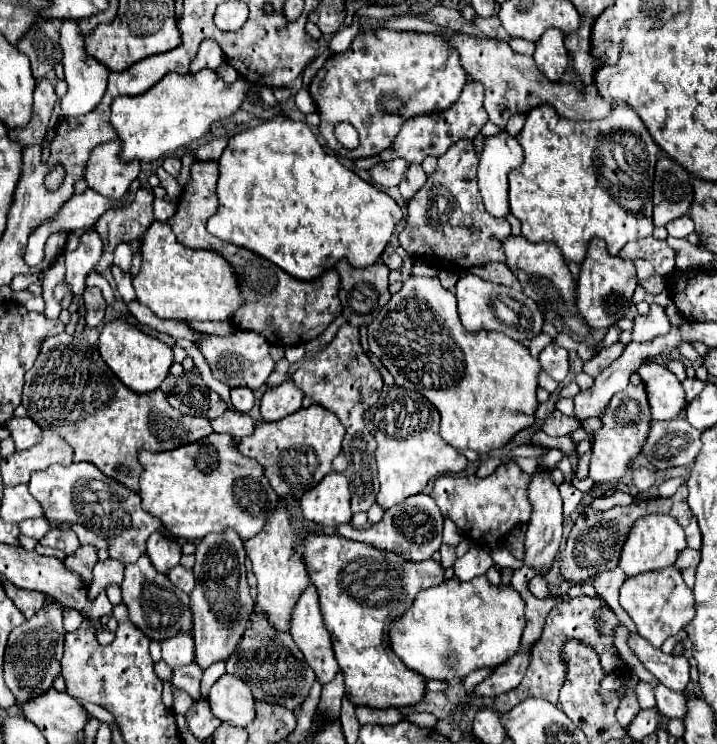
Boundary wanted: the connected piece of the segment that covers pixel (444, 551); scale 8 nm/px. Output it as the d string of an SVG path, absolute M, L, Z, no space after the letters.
M441 544L439 552L441 552L441 566L443 568L451 568L453 562L455 562L455 548L447 546L447 544Z

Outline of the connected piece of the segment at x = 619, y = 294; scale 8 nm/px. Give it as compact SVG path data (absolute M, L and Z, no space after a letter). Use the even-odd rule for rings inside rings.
M593 238L589 242L589 250L581 264L581 274L577 280L577 308L581 316L587 320L587 324L597 330L609 328L615 322L619 322L633 304L631 298L635 288L637 288L635 264L631 260L611 256L605 248L605 242L601 238Z

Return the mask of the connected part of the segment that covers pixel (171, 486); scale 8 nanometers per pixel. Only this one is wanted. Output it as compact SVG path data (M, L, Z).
M211 434L165 452L141 450L139 462L143 466L139 478L141 508L159 518L177 538L199 540L209 532L233 528L241 540L247 540L261 532L269 512L279 504L279 496L265 480L261 464L241 456L229 434Z

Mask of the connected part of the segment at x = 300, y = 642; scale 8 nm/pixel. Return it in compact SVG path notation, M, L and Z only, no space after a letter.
M309 584L299 600L295 602L293 610L291 610L291 620L289 620L289 634L293 636L295 644L299 646L299 650L305 654L305 660L307 664L315 670L317 678L321 684L327 684L329 680L333 680L333 676L337 674L339 666L337 666L337 660L333 656L333 648L331 648L331 636L323 624L323 616L321 616L321 610L319 610L319 600L317 600L317 590L313 584Z

